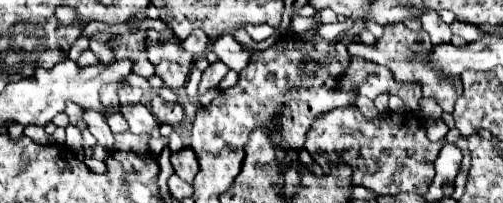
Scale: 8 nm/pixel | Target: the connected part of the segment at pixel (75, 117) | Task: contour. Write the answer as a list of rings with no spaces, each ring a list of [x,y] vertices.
[[[67,103],[65,105],[65,113],[67,113],[67,117],[69,117],[69,123],[71,125],[75,125],[79,131],[83,131],[85,129],[85,123],[83,123],[83,119],[81,119],[81,107],[77,107],[75,103]]]

